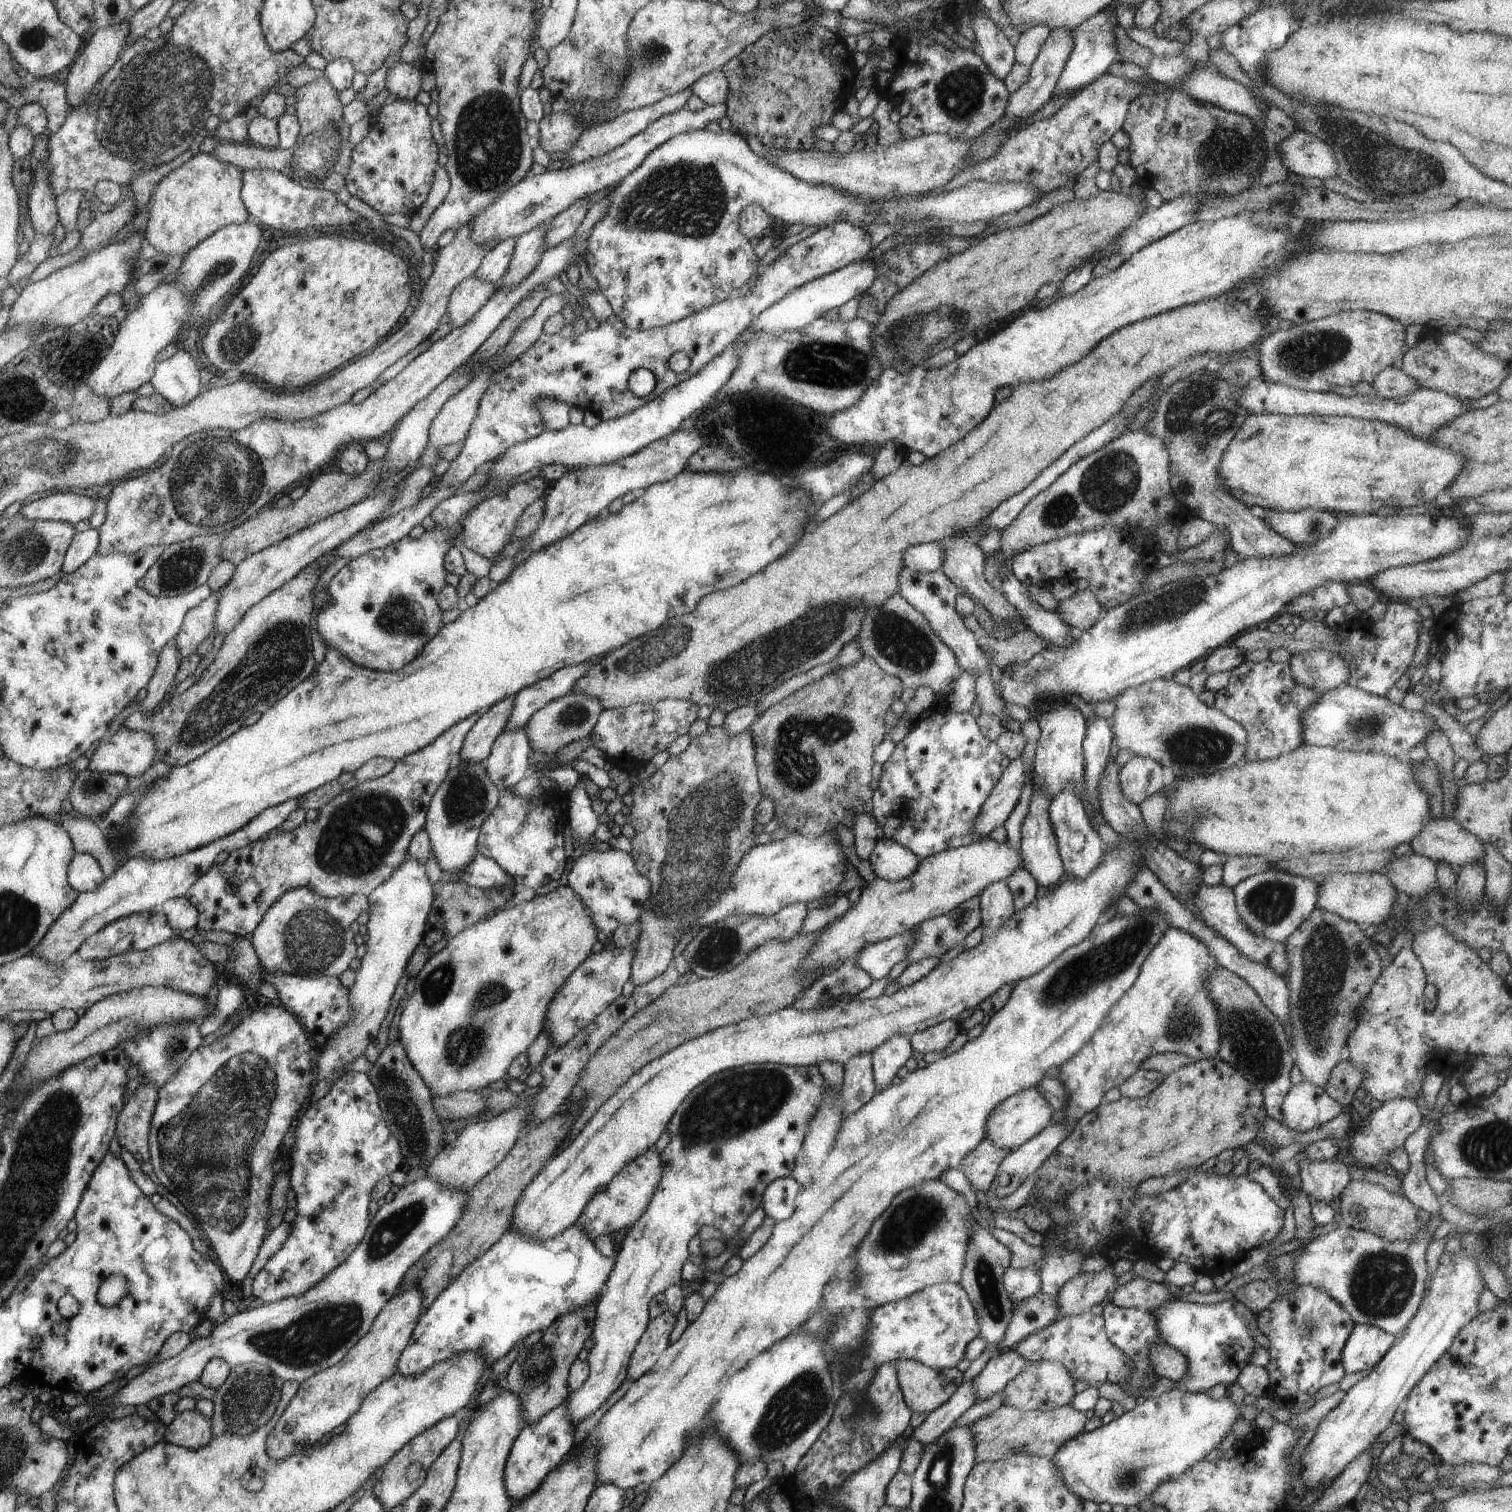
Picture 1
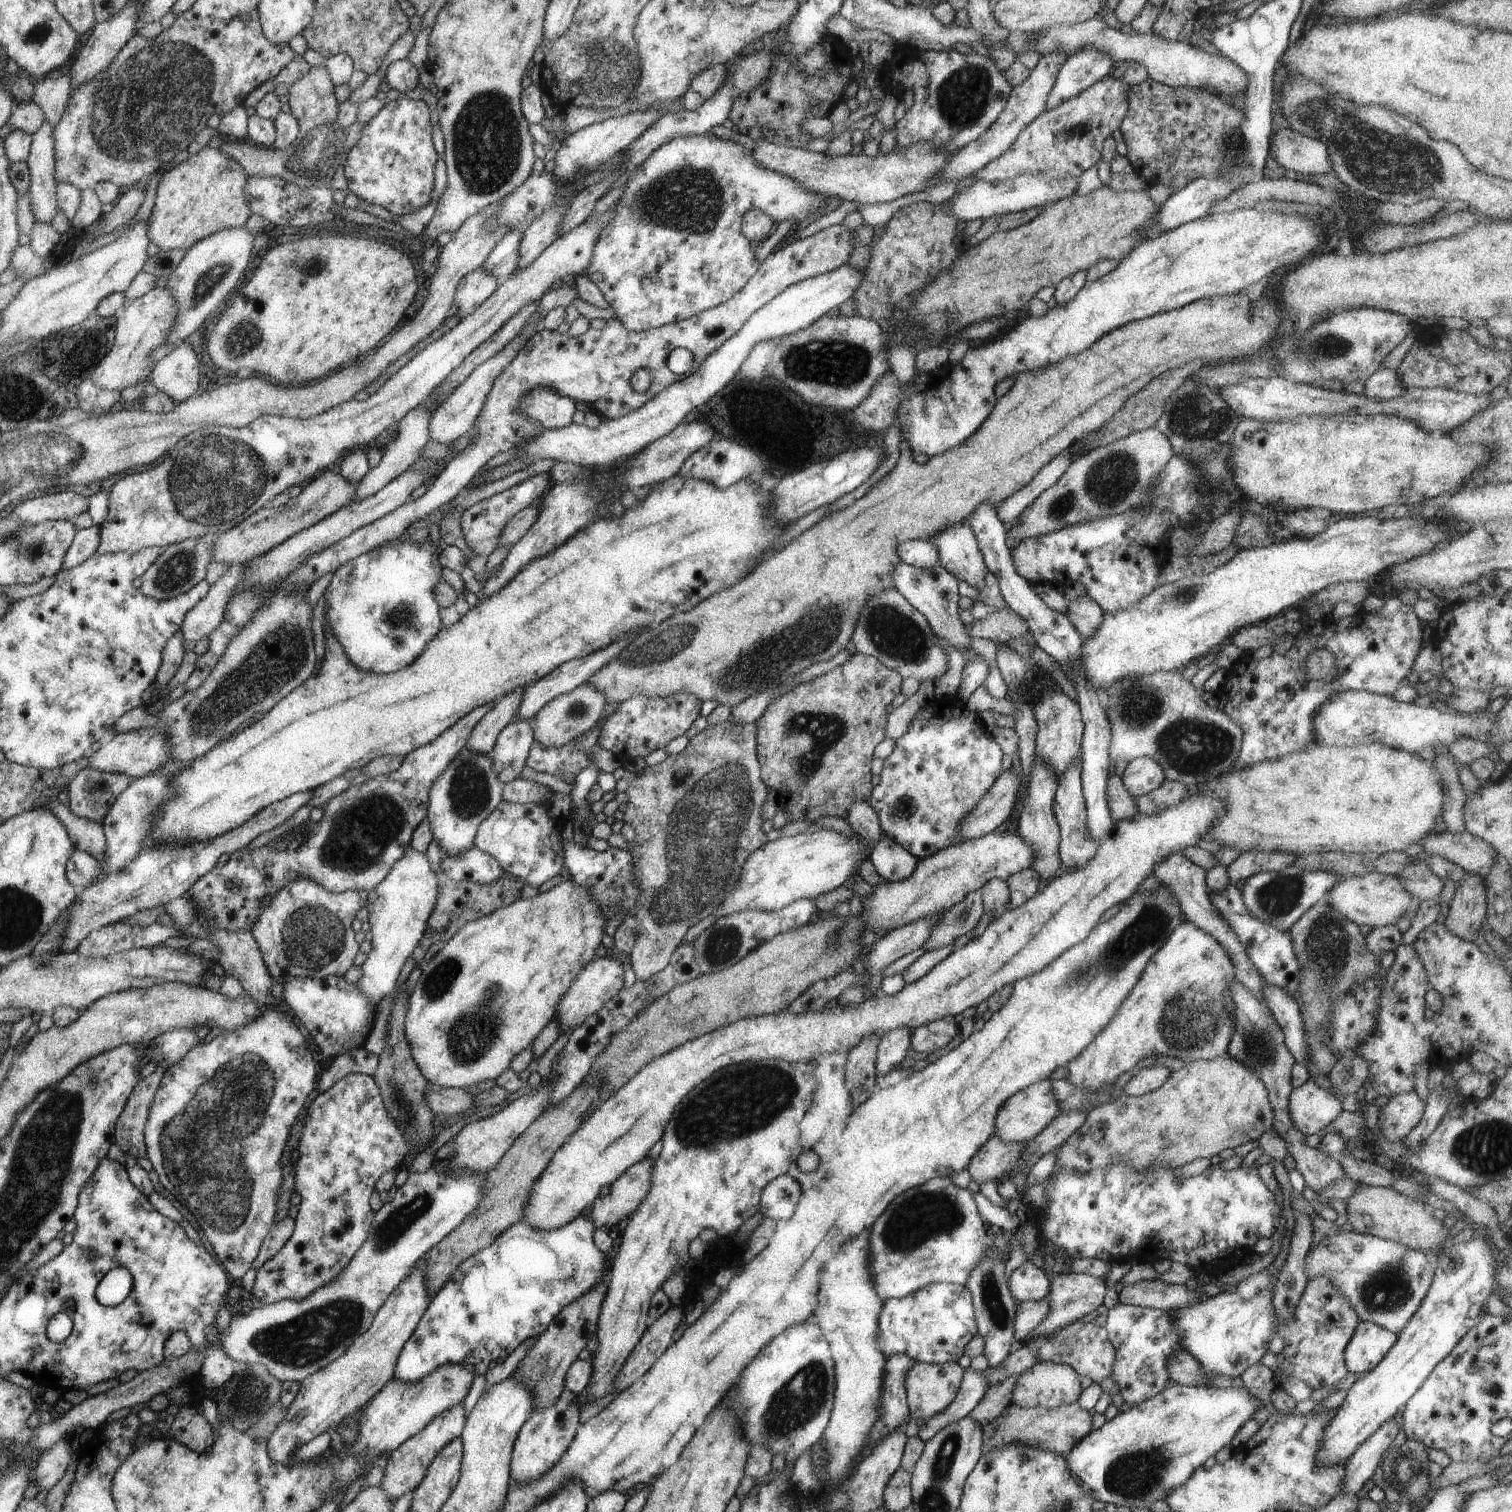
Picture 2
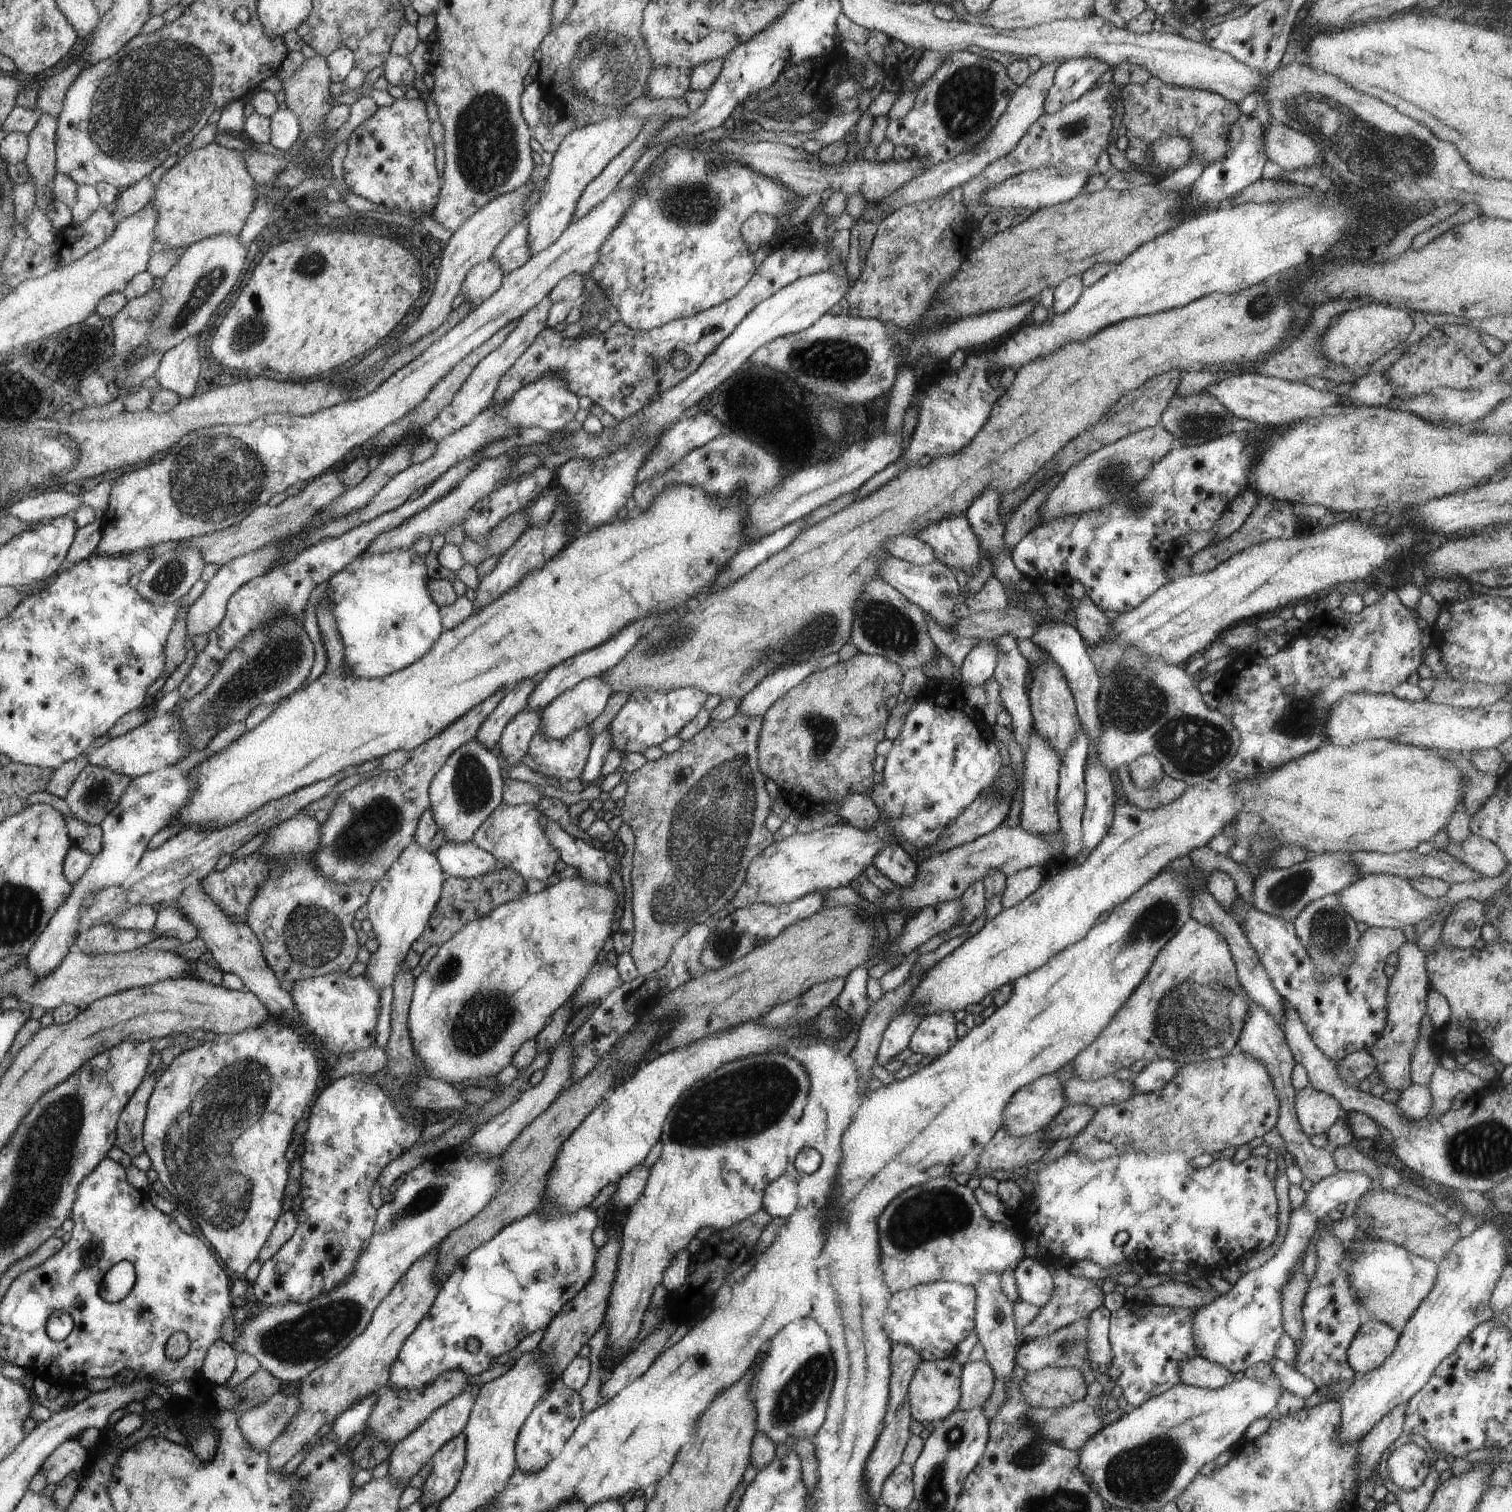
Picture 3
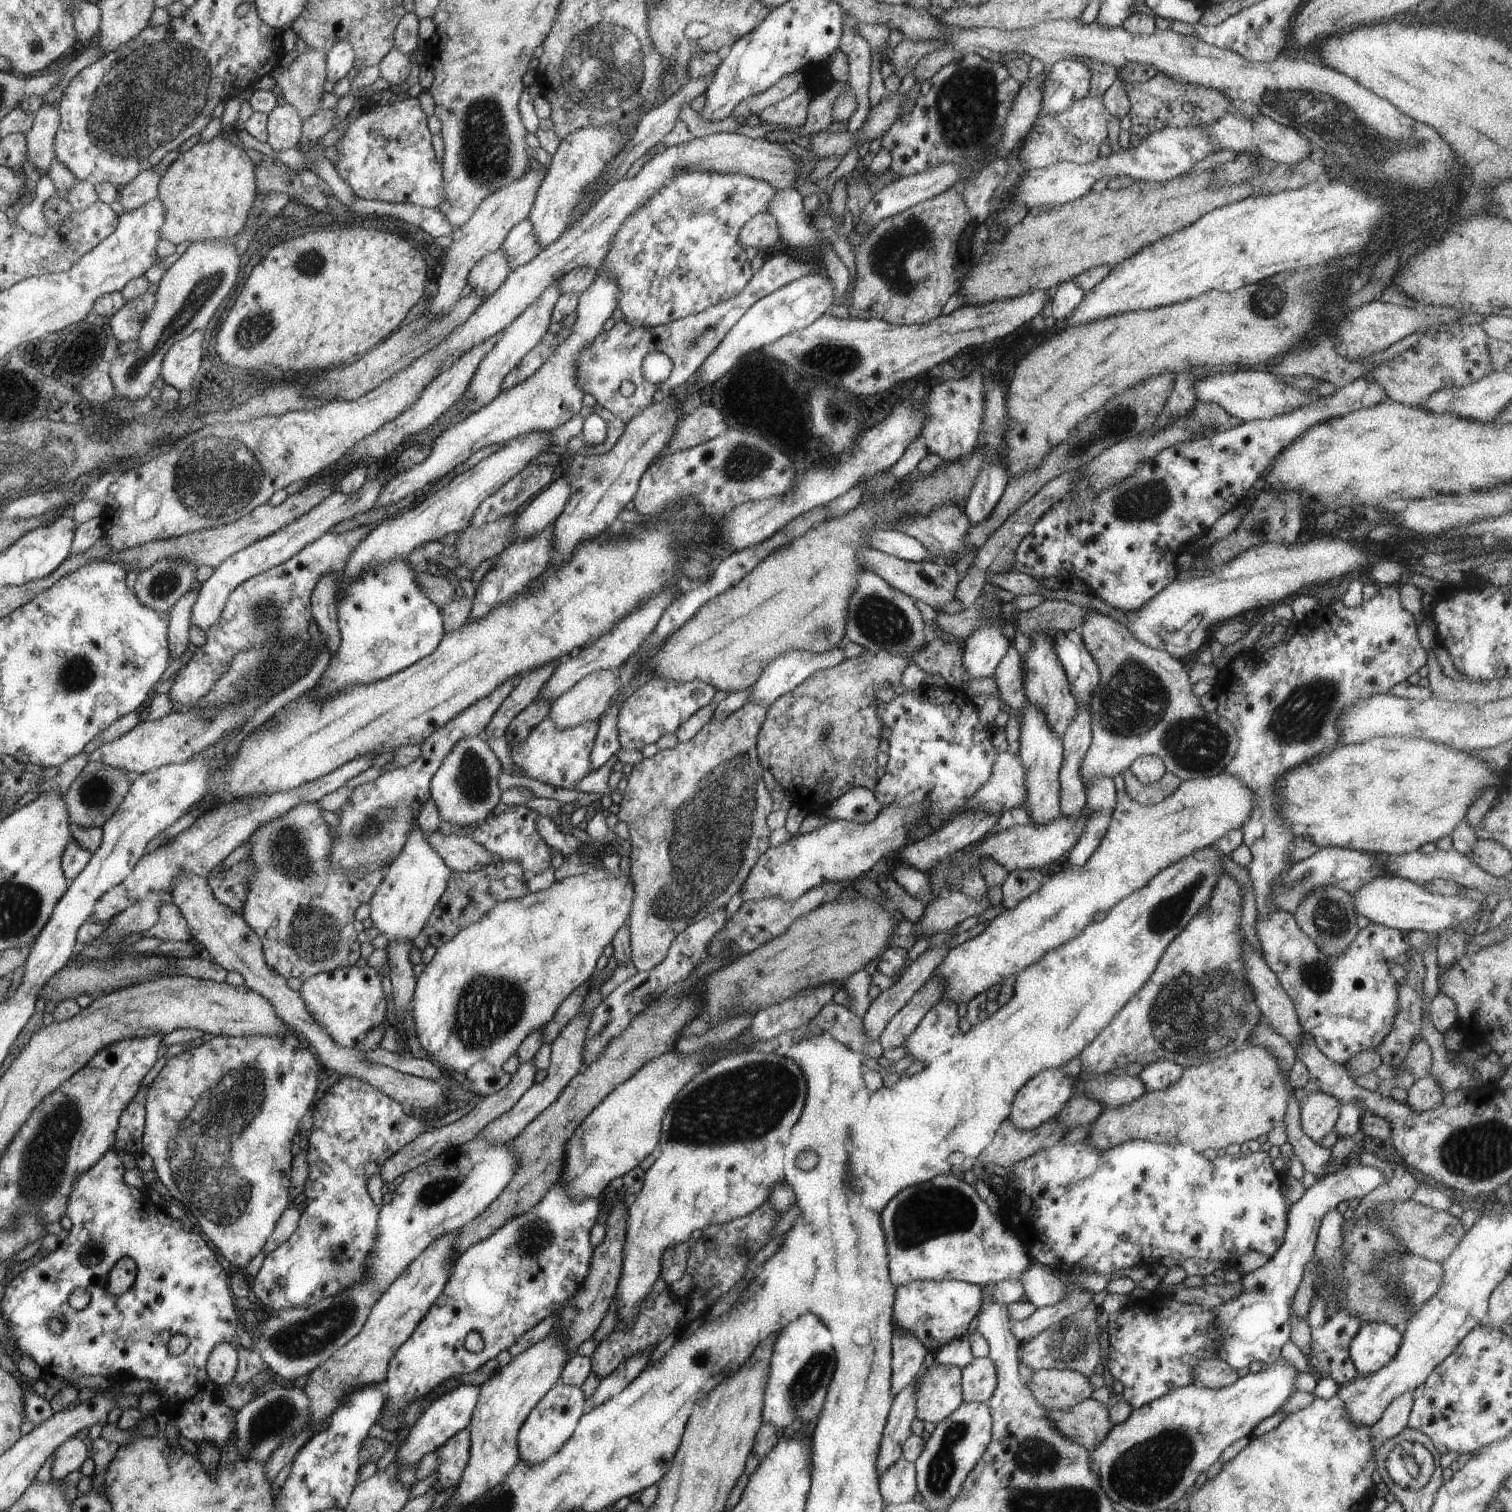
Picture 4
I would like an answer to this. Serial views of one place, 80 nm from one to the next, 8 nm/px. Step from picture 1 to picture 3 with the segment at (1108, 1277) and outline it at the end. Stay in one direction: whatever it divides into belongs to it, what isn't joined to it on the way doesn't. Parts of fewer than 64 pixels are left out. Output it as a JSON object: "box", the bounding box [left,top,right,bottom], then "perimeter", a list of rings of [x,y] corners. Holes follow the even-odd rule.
{"box":[1018,1263,1104,1339],"perimeter":[[[1047,1263],[1047,1270],[1052,1276],[1054,1283],[1056,1284],[1056,1290],[1054,1290],[1054,1296],[1050,1298],[1049,1302],[1040,1308],[1040,1314],[1032,1320],[1028,1326],[1022,1326],[1018,1328],[1021,1339],[1044,1338],[1044,1336],[1050,1336],[1054,1334],[1058,1328],[1064,1328],[1076,1320],[1082,1320],[1087,1318],[1094,1310],[1097,1310],[1104,1301],[1104,1292],[1102,1287],[1096,1284],[1095,1280],[1090,1280],[1084,1277],[1076,1277],[1070,1274],[1068,1267],[1055,1265],[1053,1263]]]}

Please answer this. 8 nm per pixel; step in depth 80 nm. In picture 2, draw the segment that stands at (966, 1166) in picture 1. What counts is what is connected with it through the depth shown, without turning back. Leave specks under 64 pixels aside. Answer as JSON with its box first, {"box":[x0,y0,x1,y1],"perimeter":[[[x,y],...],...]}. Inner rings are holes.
{"box":[967,1136,1026,1185],"perimeter":[[[992,1136],[970,1160],[967,1170],[978,1185],[1000,1178],[1010,1171],[1016,1170],[1018,1162],[1022,1162],[1022,1154],[1026,1150],[1026,1142],[1004,1142],[998,1136]]]}

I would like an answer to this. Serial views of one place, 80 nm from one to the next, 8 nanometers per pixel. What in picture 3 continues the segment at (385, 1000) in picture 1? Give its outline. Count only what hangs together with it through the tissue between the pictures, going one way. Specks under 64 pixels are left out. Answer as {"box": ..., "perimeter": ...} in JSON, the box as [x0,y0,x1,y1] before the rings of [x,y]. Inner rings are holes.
{"box":[365,840,444,989],"perimeter":[[[413,840],[398,861],[394,862],[385,878],[376,884],[369,902],[366,902],[367,919],[372,923],[372,932],[376,935],[379,946],[367,963],[365,976],[380,989],[391,986],[394,982],[396,974],[400,972],[400,960],[404,960],[404,956],[413,949],[414,942],[424,933],[424,926],[428,918],[432,917],[440,898],[444,882],[441,862],[432,854],[420,850],[420,845]]]}

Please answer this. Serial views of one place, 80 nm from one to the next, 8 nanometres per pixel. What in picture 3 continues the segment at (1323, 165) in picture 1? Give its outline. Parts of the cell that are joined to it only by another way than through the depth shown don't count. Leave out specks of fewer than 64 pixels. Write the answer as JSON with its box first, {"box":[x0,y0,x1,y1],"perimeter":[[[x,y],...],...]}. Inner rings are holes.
{"box":[1264,124,1324,169],"perimeter":[[[1270,124],[1264,130],[1264,152],[1268,160],[1282,169],[1320,168],[1324,160],[1322,148],[1310,136],[1282,124]]]}

